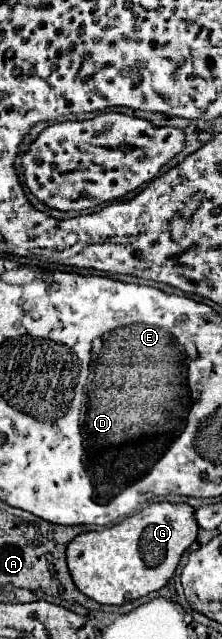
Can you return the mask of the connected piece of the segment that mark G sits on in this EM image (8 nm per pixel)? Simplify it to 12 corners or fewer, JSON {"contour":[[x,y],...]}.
{"contour":[[155,502],[67,546],[99,604],[161,590],[199,526]]}

